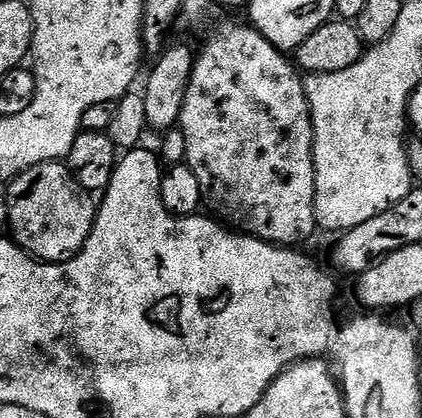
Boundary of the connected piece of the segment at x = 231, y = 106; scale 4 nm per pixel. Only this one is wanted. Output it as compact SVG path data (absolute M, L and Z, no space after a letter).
M249 23L222 24L210 36L194 58L192 78L188 82L188 94L184 98L184 110L180 121L180 129L187 143L185 163L190 165L192 174L200 181L200 190L205 207L219 221L225 222L231 229L241 230L247 236L257 236L259 240L267 240L270 244L283 246L301 245L301 240L309 238L316 232L318 223L314 213L314 123L310 117L310 103L306 97L306 85L299 69L292 63L287 53L281 52L272 42L268 42Z

